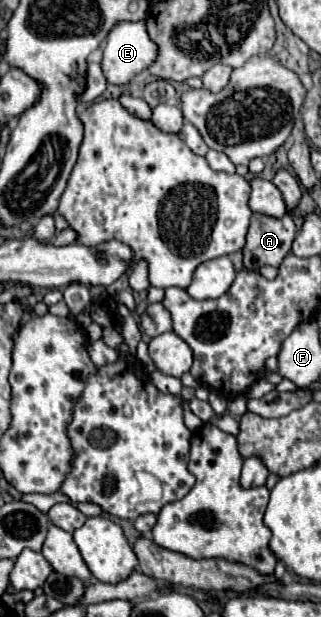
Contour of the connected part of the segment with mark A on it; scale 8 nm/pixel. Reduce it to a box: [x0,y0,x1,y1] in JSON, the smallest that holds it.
[243,214,297,270]

